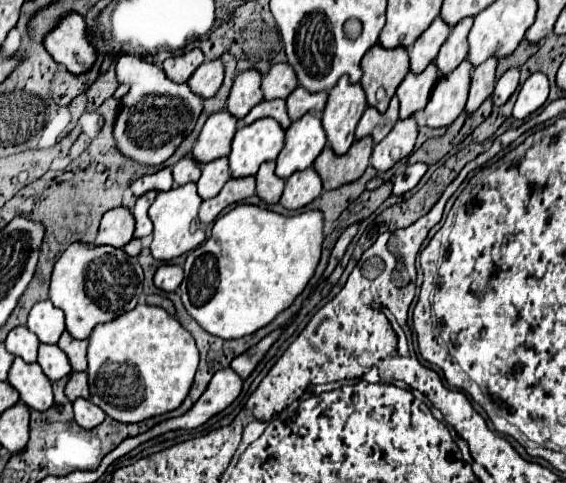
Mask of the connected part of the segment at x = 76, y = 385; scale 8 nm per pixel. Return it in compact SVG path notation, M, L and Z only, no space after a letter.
M72 372L64 392L70 402L74 402L76 398L88 398L90 392L88 392L88 382L86 382L86 372Z

